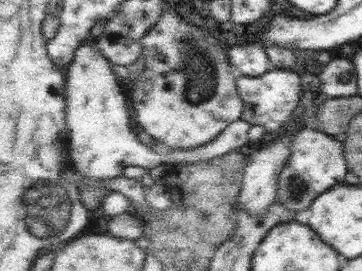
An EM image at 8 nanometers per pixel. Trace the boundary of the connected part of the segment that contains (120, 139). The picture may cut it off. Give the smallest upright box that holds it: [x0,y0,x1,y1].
[68,38,252,186]

